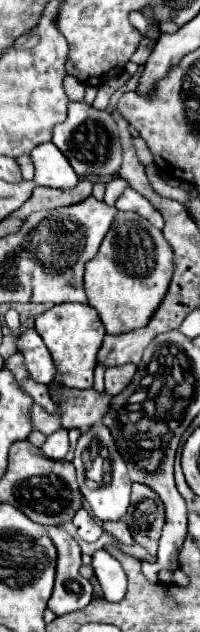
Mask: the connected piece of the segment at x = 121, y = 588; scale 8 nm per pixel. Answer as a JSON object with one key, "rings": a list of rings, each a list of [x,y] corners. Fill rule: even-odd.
{"rings":[[[96,550],[92,554],[92,568],[102,586],[104,598],[108,602],[120,602],[126,596],[126,586],[128,586],[128,578],[120,562],[114,556],[110,556],[106,550]]]}

